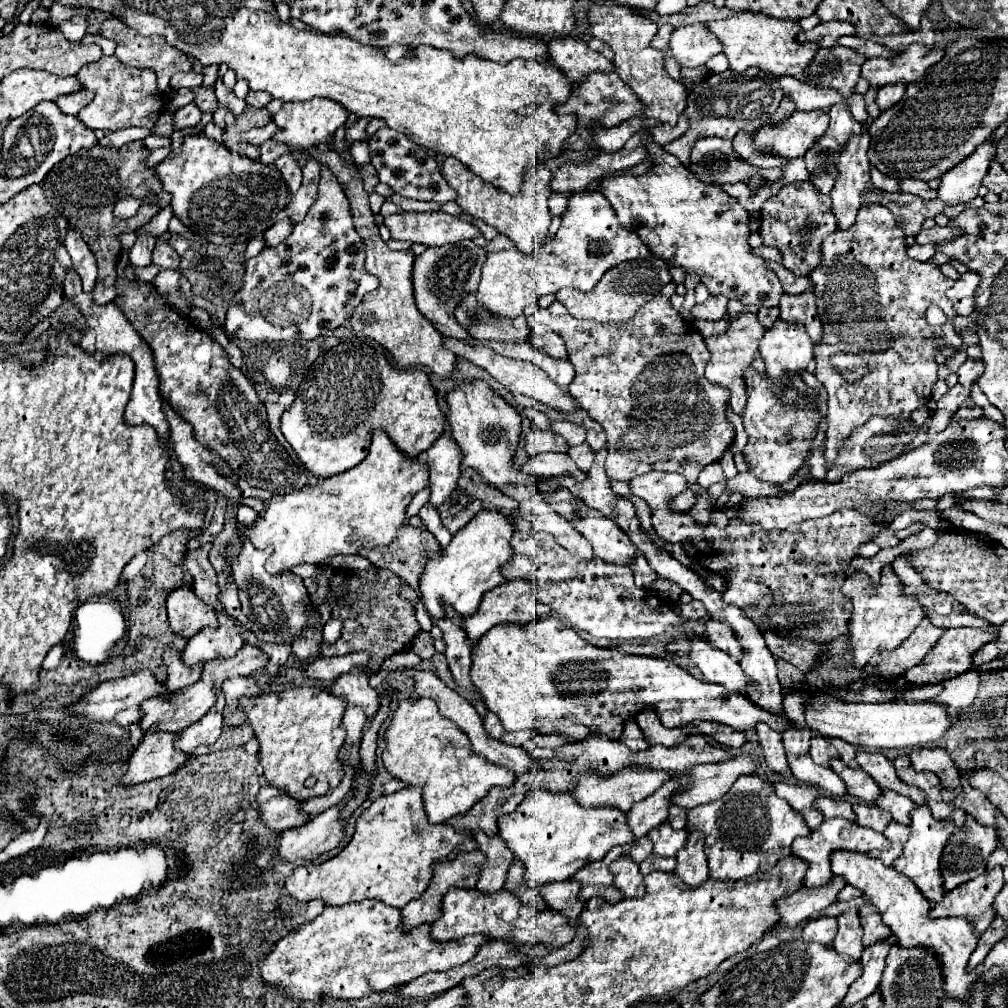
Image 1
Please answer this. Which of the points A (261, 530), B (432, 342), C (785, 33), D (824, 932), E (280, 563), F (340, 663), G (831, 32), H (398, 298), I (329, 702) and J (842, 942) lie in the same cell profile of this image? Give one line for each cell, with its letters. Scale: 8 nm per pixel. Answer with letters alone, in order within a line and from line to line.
A E
B H
C
D
F
G
I
J

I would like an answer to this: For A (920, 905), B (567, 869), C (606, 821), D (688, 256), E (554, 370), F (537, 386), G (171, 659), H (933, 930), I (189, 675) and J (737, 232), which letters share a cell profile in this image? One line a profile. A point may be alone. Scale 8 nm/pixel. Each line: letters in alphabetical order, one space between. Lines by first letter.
A H
B C
D J
E
F
G I

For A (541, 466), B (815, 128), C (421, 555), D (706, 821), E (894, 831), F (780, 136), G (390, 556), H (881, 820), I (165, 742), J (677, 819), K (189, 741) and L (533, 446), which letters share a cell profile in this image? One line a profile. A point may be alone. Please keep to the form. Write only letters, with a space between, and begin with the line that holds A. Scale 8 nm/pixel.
A
B F
C G
D
E
H
I
J
K
L

